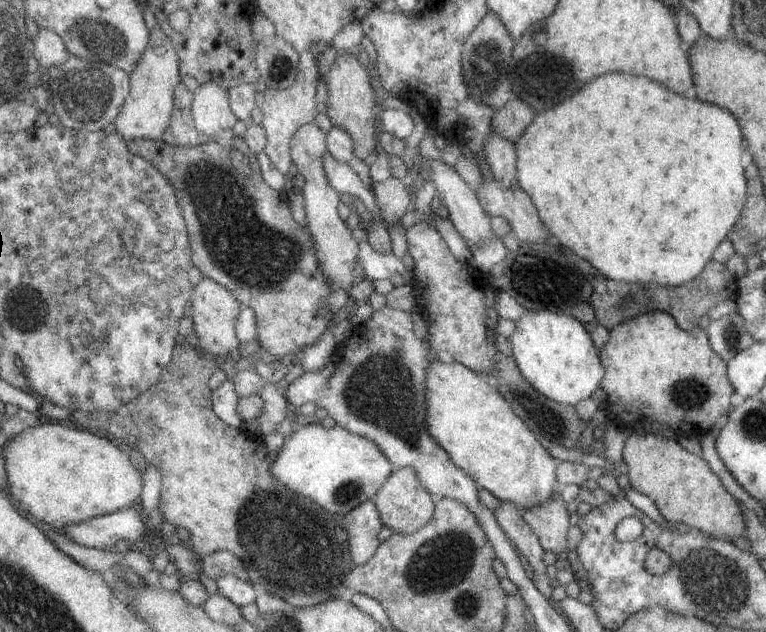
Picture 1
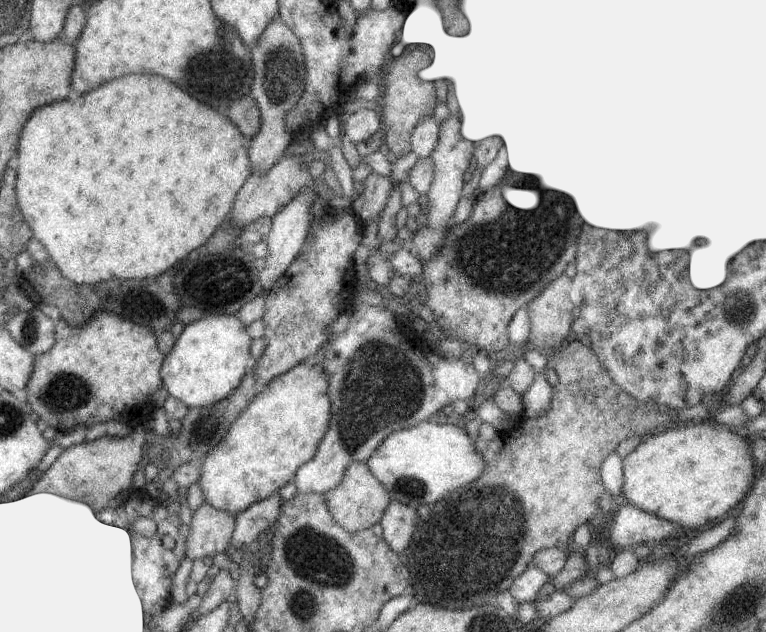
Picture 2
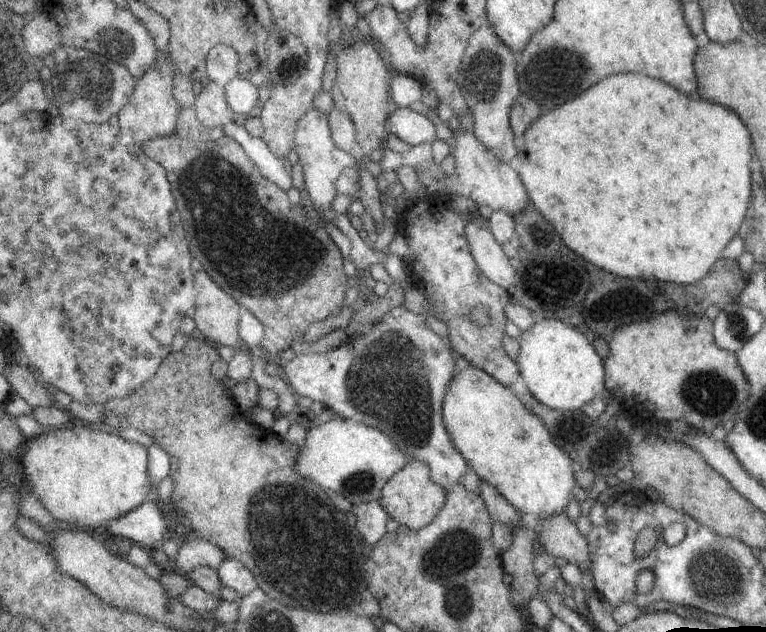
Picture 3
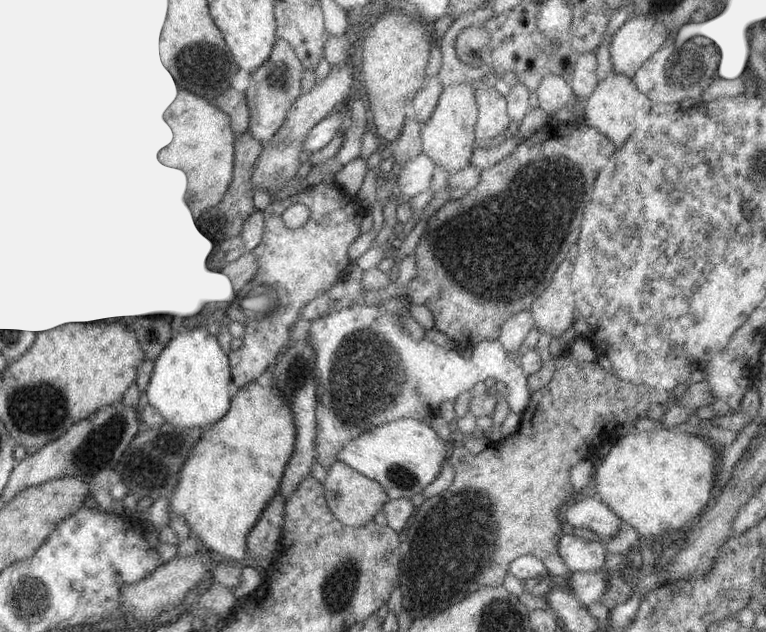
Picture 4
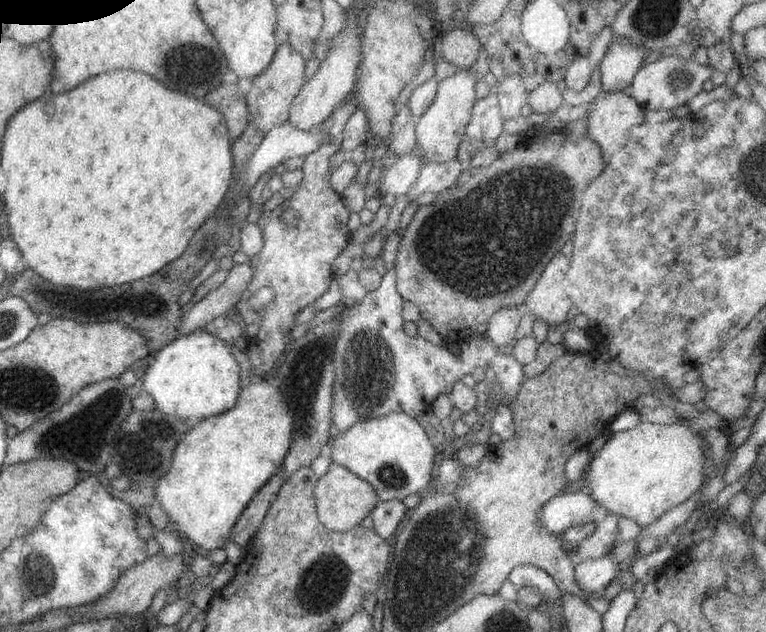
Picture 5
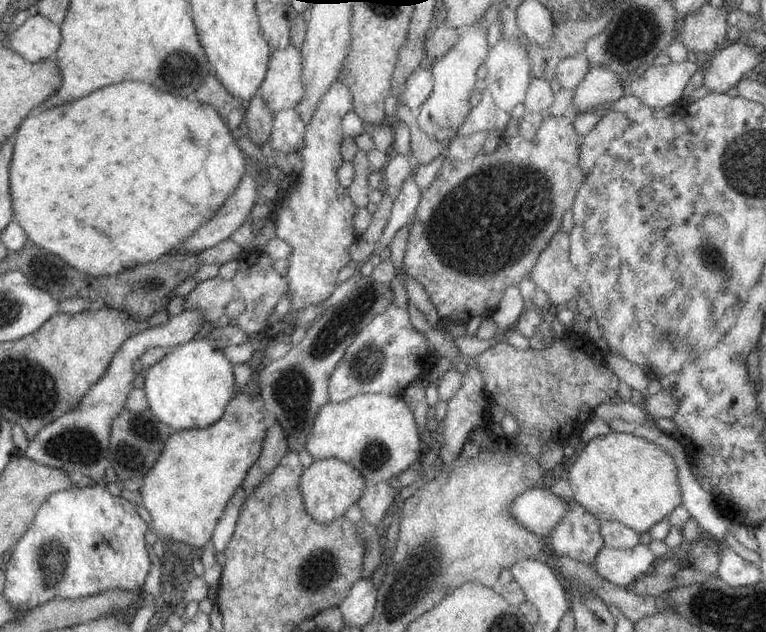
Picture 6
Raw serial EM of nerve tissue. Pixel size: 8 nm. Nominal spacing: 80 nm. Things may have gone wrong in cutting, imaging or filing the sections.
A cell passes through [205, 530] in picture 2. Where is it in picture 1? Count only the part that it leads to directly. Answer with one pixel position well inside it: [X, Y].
[551, 521]

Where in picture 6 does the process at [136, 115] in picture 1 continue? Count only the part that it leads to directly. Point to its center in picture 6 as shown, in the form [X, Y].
[608, 130]

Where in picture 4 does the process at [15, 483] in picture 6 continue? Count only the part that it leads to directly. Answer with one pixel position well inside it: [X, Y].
[15, 531]

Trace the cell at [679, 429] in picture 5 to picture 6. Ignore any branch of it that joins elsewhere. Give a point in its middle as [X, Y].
[626, 479]

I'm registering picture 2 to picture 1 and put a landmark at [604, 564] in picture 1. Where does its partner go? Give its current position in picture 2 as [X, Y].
[161, 564]

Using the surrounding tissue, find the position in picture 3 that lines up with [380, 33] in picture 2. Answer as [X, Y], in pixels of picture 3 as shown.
[385, 33]

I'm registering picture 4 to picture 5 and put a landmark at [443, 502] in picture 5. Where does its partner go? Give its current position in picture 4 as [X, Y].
[446, 496]

